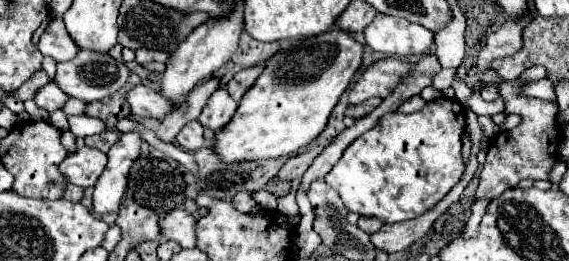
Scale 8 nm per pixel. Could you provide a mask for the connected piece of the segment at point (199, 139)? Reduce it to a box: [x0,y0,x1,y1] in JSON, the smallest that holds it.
[176,120,204,152]

